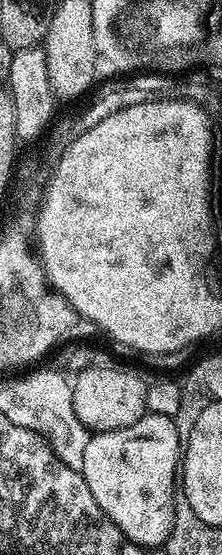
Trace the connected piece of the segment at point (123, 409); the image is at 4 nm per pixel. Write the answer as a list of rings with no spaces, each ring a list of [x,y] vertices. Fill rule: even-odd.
[[[112,364],[105,368],[89,368],[74,375],[73,409],[81,424],[87,426],[91,432],[129,428],[129,424],[137,424],[137,420],[141,420],[144,414],[148,413],[146,404],[148,383],[143,383],[133,371],[118,370],[117,366]]]

